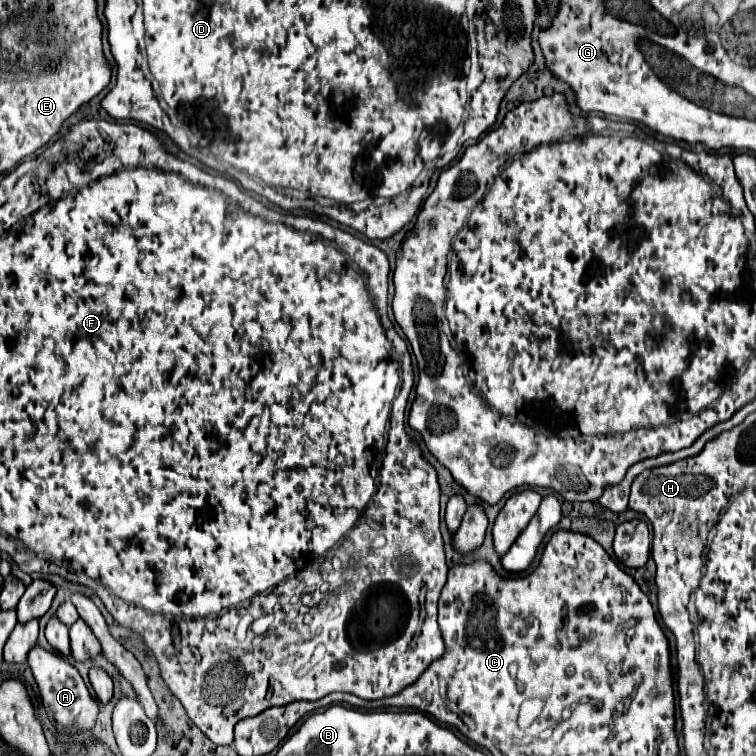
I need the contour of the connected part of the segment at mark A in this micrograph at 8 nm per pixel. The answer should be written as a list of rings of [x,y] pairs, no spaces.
[[[36,645],[28,653],[28,665],[38,683],[42,705],[58,729],[78,729],[78,731],[94,729],[98,717],[98,703],[92,699],[86,683],[82,681],[74,665],[70,665],[64,657],[58,657],[54,651],[42,649],[40,645]]]

